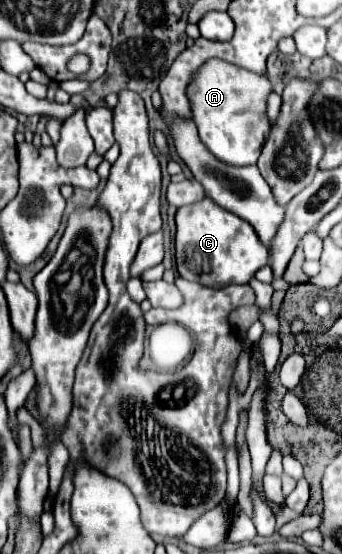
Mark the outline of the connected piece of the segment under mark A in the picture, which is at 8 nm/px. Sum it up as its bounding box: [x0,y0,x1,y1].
[188,60,272,166]

